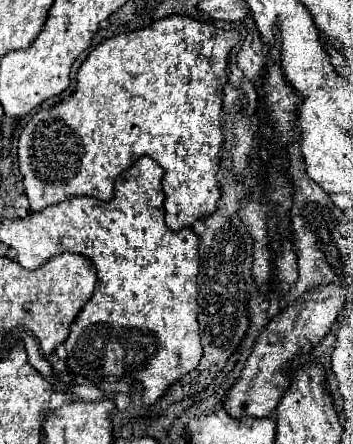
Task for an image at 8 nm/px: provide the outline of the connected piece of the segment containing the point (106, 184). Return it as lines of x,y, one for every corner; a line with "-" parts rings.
168,16
168,18
162,18
162,20
154,22
152,26
144,28
144,30
120,34
120,36
114,36
114,38
102,42
100,46
96,46
78,70
76,92
72,92
72,96
66,102
56,104
54,108
36,112
20,134
18,164
20,164
20,172
22,172
24,194
30,200
30,210
38,212
38,210
44,210
46,206
54,206
58,202
64,202
66,198
72,198
72,196
92,196
96,200
110,202
114,198
112,196
114,194
114,180
122,172
126,172
138,158
148,156
154,162
158,162
166,172
164,174
164,209
166,226
170,230
176,232
176,230
182,230
182,228
190,228
194,220
210,216
216,210
218,200
220,200
220,188
218,188
216,174
218,174
218,168
220,168
220,150
222,150
222,142
224,142
222,128
220,128
220,112
222,112
224,86
228,82
228,78
226,78
228,52
230,52
230,48
236,46
238,38
240,38
240,34
236,30
222,30
222,28
216,28
208,22
200,22
200,20
194,20
194,18
188,18
188,16

